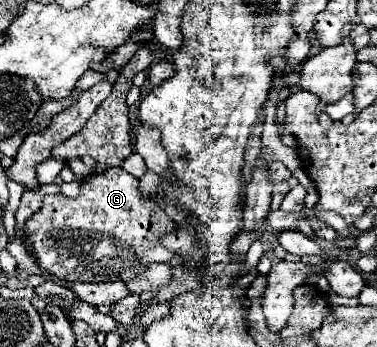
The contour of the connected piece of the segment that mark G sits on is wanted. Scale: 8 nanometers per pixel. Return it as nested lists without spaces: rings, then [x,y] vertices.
[[[110,168],[104,174],[92,174],[82,182],[80,194],[76,198],[66,196],[44,196],[42,208],[26,222],[26,236],[34,242],[36,262],[42,270],[74,282],[112,282],[130,280],[152,262],[172,260],[172,252],[158,242],[158,234],[174,228],[174,222],[166,212],[154,202],[144,200],[138,192],[138,180],[124,168]]]

